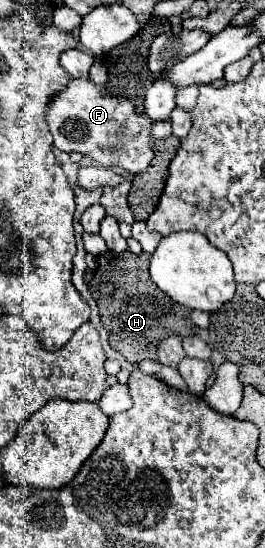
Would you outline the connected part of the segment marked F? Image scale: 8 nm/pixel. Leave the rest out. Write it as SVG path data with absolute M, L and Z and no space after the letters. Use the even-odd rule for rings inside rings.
M72 79L66 89L56 93L46 107L46 121L54 137L54 147L66 153L82 153L92 157L104 167L118 165L130 173L140 173L154 157L150 131L150 119L144 113L136 113L134 105L126 97L114 97L104 87L86 79Z

